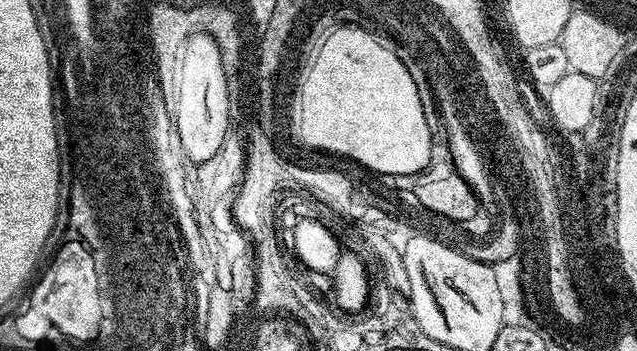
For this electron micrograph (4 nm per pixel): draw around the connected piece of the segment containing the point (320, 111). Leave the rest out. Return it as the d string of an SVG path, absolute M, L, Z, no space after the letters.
M333 34L322 39L314 55L311 70L304 75L301 98L296 103L301 144L310 151L327 149L328 152L339 153L342 157L350 156L364 168L378 173L377 175L393 175L402 179L407 175L421 174L430 164L430 131L425 123L428 109L425 104L422 105L418 85L409 68L411 66L375 34Z

